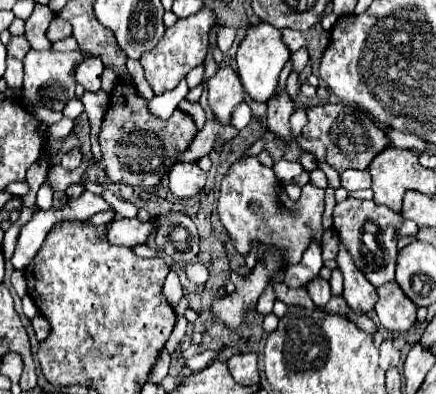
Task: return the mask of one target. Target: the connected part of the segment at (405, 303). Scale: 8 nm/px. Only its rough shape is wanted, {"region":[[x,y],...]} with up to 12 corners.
{"region":[[397,282],[377,288],[375,312],[389,334],[417,322],[417,306]]}

